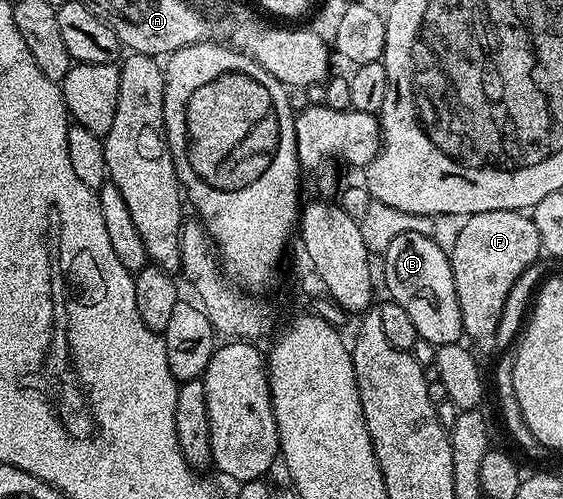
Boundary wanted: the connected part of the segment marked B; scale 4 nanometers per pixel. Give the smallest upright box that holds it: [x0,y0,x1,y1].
[382,231,464,347]

